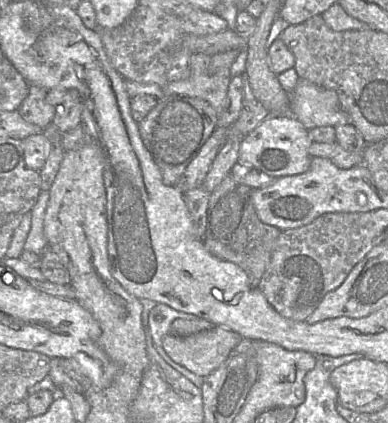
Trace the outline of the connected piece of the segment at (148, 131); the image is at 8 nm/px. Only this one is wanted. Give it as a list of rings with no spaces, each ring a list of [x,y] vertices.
[[[173,94],[158,99],[157,105],[138,123],[142,141],[159,167],[165,185],[177,184],[188,164],[217,127],[218,115],[203,99]]]

